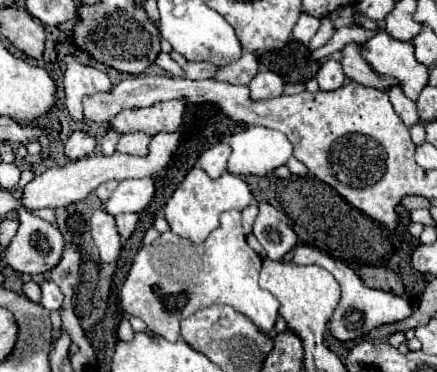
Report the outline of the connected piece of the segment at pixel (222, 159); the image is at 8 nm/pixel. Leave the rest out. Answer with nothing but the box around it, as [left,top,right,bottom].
[198,143,230,179]

